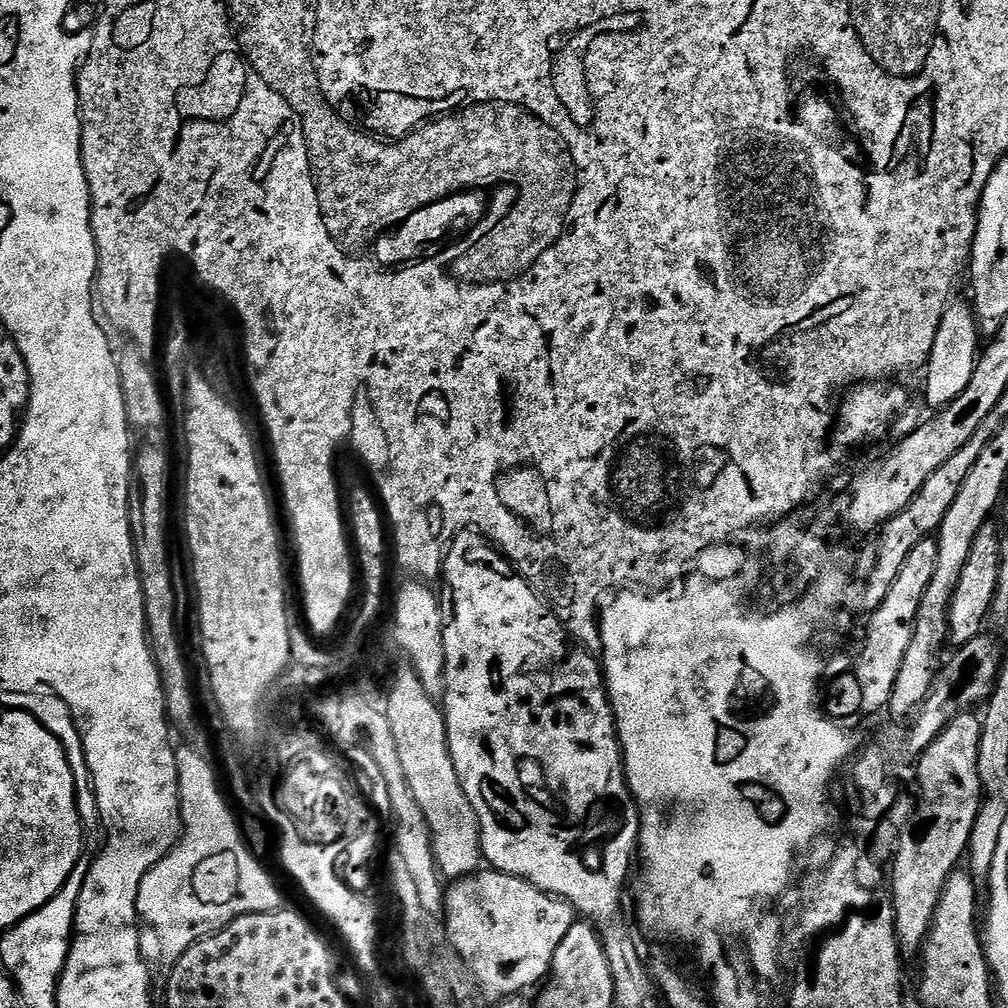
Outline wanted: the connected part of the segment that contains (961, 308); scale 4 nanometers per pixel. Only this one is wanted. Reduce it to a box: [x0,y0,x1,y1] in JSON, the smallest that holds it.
[924,303,982,410]

